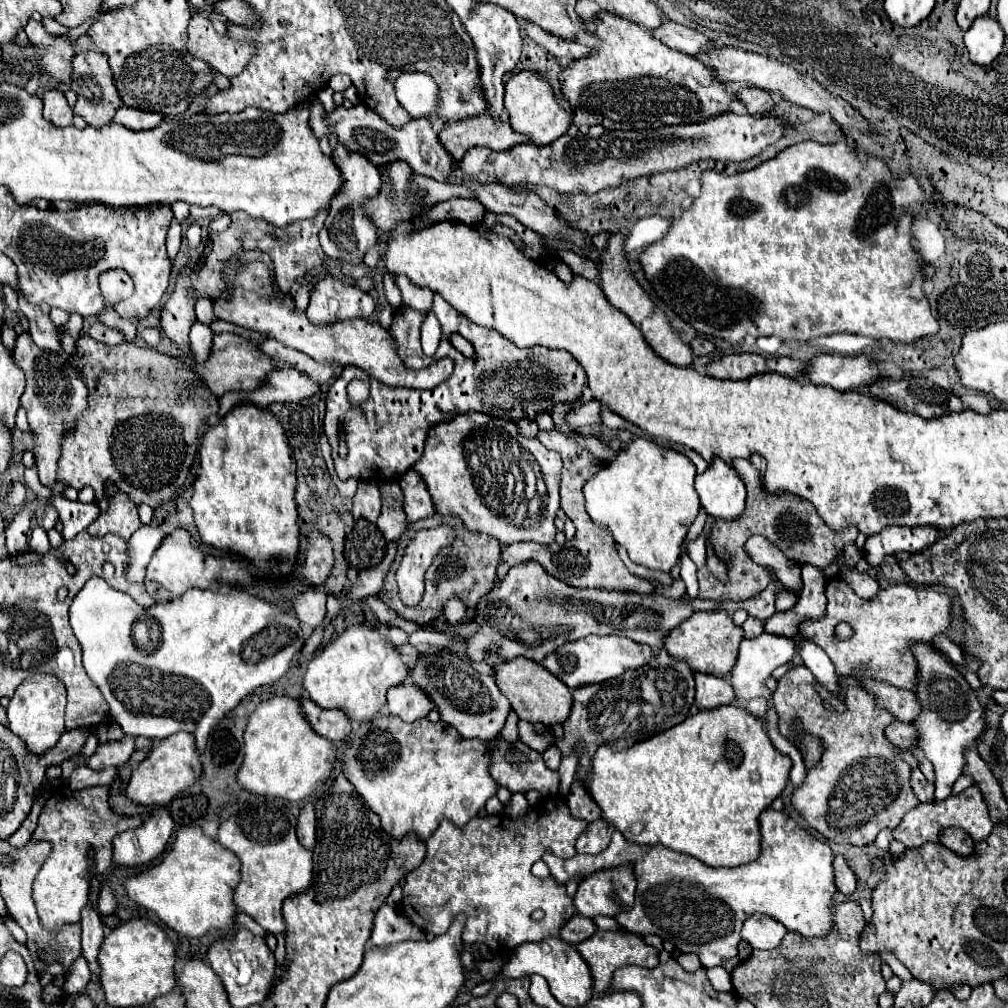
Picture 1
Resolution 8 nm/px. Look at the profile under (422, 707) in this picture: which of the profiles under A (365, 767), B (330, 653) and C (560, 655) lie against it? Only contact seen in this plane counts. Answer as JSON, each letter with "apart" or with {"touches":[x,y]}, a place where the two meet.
{"A":{"touches":[405,720]},"B":{"touches":[392,687]},"C":"apart"}

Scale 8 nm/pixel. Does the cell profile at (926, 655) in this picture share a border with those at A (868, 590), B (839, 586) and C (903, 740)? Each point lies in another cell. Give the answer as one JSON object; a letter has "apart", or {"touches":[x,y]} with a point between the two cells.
{"A":"apart","B":{"touches":[914,658]},"C":{"touches":[915,732]}}

